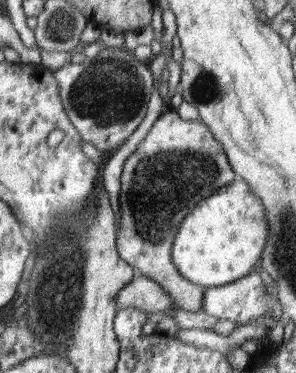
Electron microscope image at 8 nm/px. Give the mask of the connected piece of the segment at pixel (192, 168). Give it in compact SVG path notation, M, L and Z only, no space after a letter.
M172 110L162 113L149 129L147 136L137 145L136 151L124 165L120 176L119 204L122 213L119 227L116 227L119 254L132 265L138 275L151 279L167 291L169 297L173 299L173 306L183 308L185 311L202 311L206 288L194 285L177 272L176 266L173 265L173 240L188 214L192 213L201 201L213 195L219 187L227 183L232 184L235 177L224 147L213 135L200 118L185 120L177 114L177 111Z

